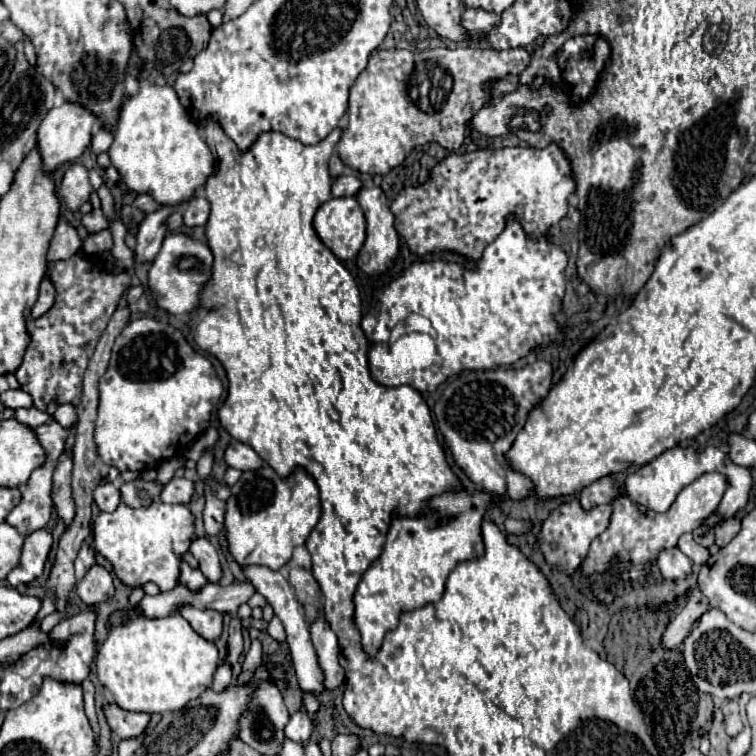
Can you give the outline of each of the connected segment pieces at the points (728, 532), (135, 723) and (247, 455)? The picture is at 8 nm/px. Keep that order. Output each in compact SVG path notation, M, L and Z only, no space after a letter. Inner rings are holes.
M735 516L735 518L725 518L725 520L721 520L717 526L715 526L715 544L721 548L721 546L727 546L733 538L735 538L735 534L737 534L737 530L741 528L741 520Z
M107 704L103 706L107 724L111 726L113 734L117 734L119 738L133 738L139 736L147 722L149 722L149 714L141 714L141 712L127 712L121 710L117 704Z
M231 442L225 450L223 460L227 462L227 466L243 470L243 472L245 470L257 470L263 464L259 454L249 444L243 444L243 442Z

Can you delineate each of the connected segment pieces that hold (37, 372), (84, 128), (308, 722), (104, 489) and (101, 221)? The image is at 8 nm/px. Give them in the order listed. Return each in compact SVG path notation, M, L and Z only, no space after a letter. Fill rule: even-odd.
M79 254L49 264L47 276L57 288L57 298L49 312L27 322L31 344L25 350L23 364L15 372L21 388L33 396L33 406L39 410L45 410L51 400L57 400L57 404L79 404L87 362L93 356L97 340L113 316L119 298L131 284L127 272L109 274L99 262L91 262Z
M65 102L63 106L49 110L49 114L41 120L41 126L37 128L37 144L35 144L35 148L41 154L43 172L51 174L61 164L77 160L91 142L91 130L93 130L95 120L97 118L91 112L87 112L85 108L81 108L79 104Z
M295 712L289 720L289 724L285 726L285 736L293 742L309 742L311 734L313 734L313 718L307 712Z
M111 482L97 486L93 492L93 498L95 498L95 504L99 506L99 510L103 510L103 512L113 512L121 502L119 488Z
M93 208L89 214L85 214L85 216L81 218L81 224L87 228L89 234L95 234L95 232L101 232L101 230L109 228L107 218L103 216L101 208Z

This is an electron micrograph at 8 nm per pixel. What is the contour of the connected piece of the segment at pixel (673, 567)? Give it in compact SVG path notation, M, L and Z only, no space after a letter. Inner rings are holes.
M679 548L663 550L657 558L657 564L665 580L683 580L691 574L691 560Z

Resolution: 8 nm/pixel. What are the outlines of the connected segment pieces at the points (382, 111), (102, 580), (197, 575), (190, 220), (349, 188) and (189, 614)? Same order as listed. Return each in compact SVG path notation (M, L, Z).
M461 46L461 48L435 48L435 50L425 50L425 52L411 52L411 50L375 50L369 58L369 64L367 68L357 76L357 82L353 82L351 86L351 92L349 92L349 110L347 110L347 116L349 116L349 122L347 126L343 128L343 136L337 144L337 152L339 152L339 158L343 160L345 166L349 166L351 170L357 170L361 174L387 174L391 172L395 166L399 166L407 154L419 146L419 144L429 144L429 142L439 142L443 148L455 152L459 150L459 146L463 144L465 140L465 126L467 122L473 118L473 114L477 114L477 110L481 110L487 102L487 96L489 92L483 88L483 82L489 80L489 78L501 78L505 74L521 74L527 66L529 66L529 52L525 48L513 48L513 50L493 50L493 48L479 48L479 46Z
M95 564L89 572L87 572L87 576L81 580L81 582L77 582L77 596L87 604L87 606L97 606L97 604L101 604L101 602L107 602L111 596L113 596L113 592L115 592L115 586L113 586L113 578L111 578L111 574L103 568L103 566L99 566L99 564Z
M183 562L179 582L183 586L189 586L189 590L201 590L201 586L207 584L207 578L199 570L191 570L191 566L187 562Z
M201 196L191 198L183 210L183 224L189 228L205 226L207 218L209 218L209 202Z
M349 174L349 176L339 176L335 182L333 182L333 196L355 196L359 190L361 190L361 180L359 176L355 174Z
M181 604L177 612L193 626L197 634L207 640L217 640L221 636L221 614L215 610L199 610L189 604Z

